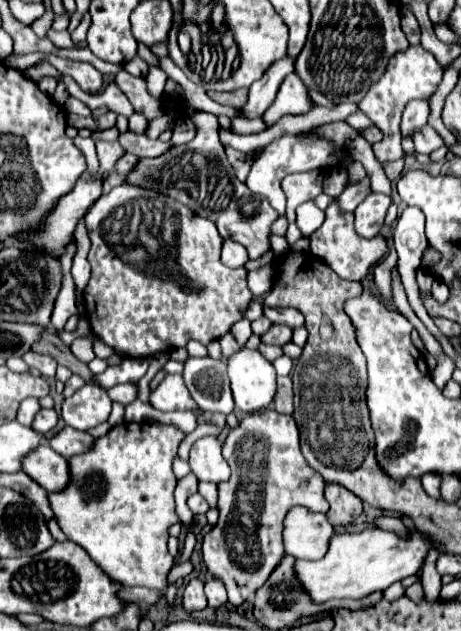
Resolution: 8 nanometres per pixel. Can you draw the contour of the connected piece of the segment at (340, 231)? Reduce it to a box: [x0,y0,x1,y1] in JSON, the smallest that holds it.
[310,200,388,280]

